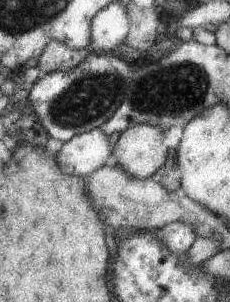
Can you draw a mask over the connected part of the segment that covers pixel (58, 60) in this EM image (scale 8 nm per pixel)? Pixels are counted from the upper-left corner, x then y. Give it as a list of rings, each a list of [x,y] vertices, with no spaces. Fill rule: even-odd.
[[[52,40],[42,48],[41,55],[37,57],[37,68],[42,75],[51,71],[67,70],[83,60],[87,53],[87,48],[69,48],[62,42]]]

